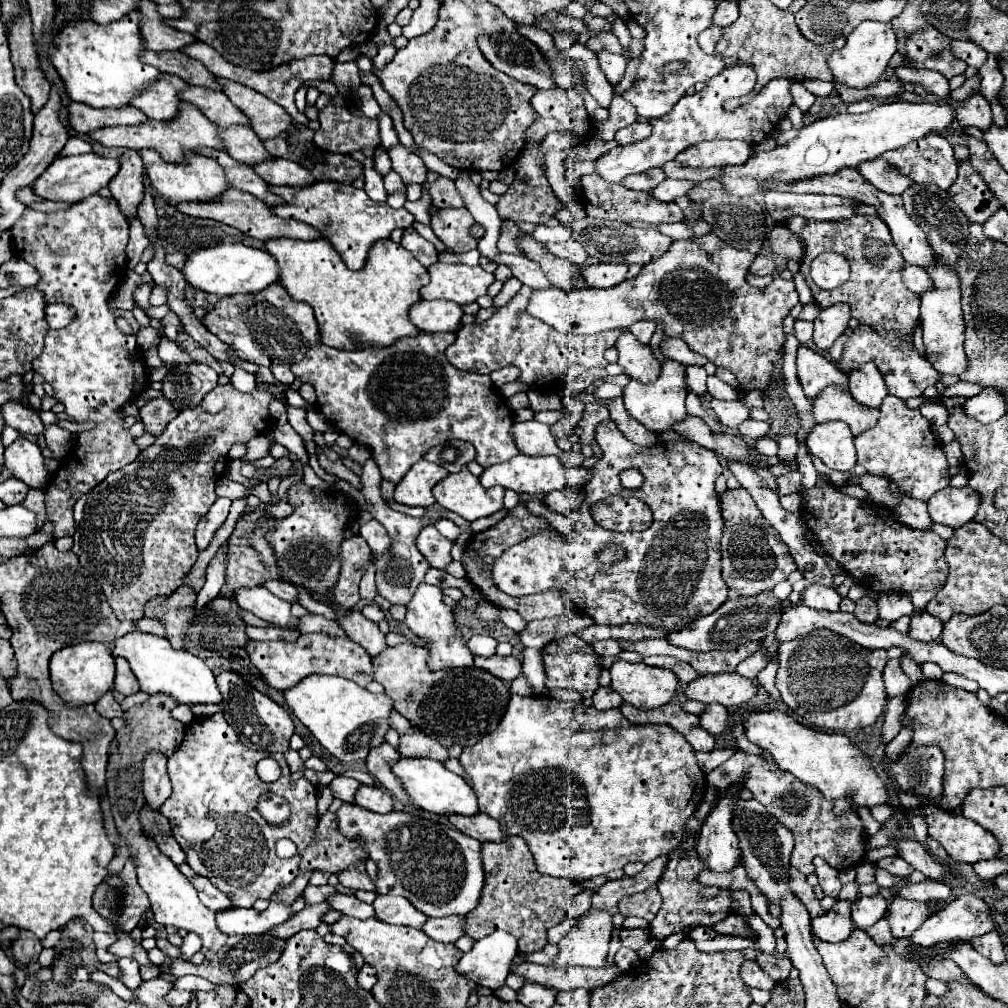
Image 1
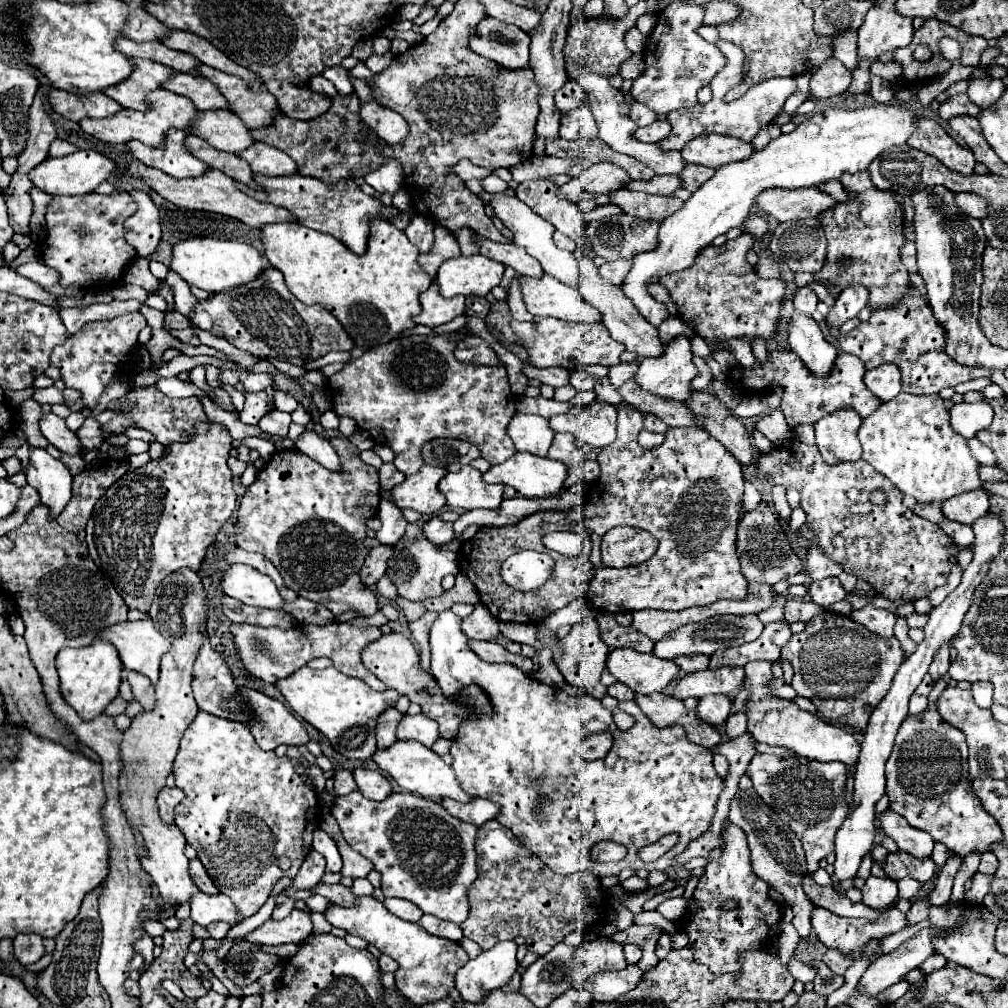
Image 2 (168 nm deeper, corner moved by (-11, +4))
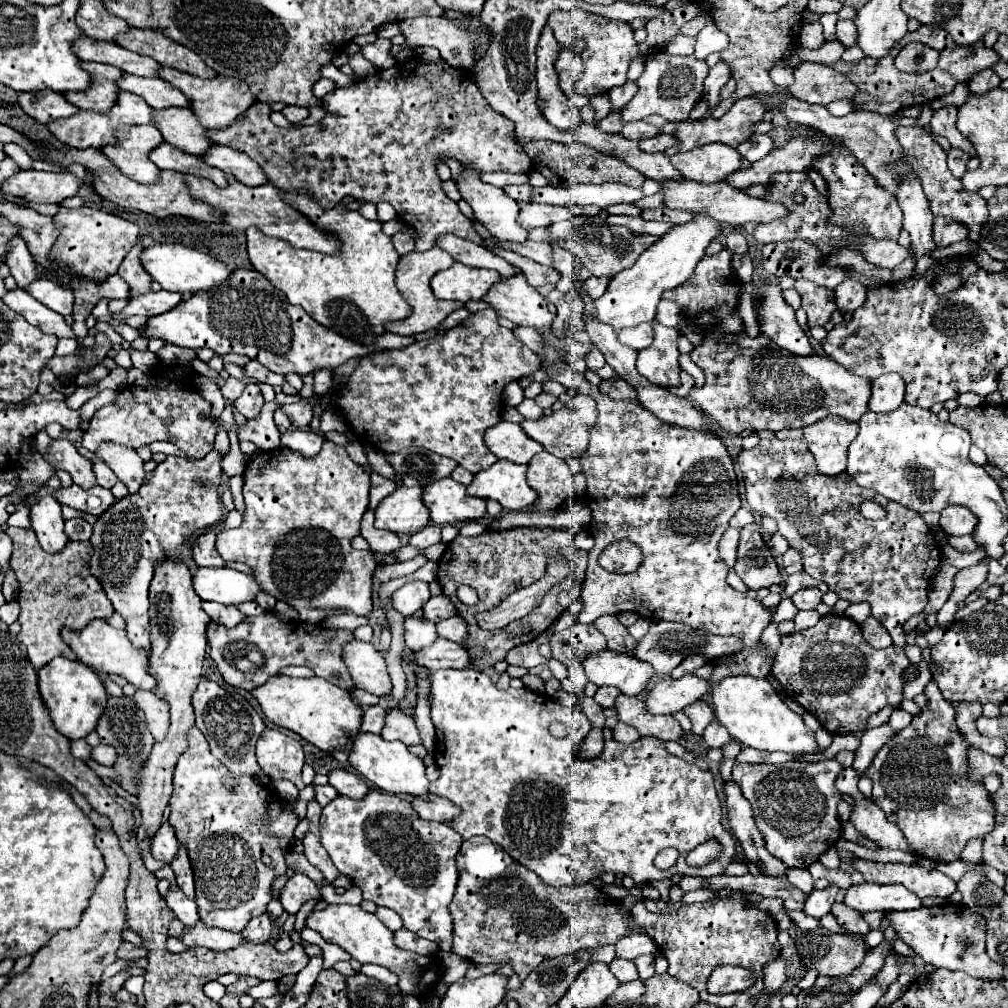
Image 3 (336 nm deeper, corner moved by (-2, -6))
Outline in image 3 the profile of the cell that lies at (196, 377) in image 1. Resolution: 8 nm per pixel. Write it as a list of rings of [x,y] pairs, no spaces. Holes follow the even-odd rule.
[[[226,379],[226,383],[224,383],[224,387],[222,387],[222,395],[224,395],[224,399],[230,399],[230,401],[234,401],[236,397],[240,397],[240,393],[244,391],[244,383],[242,381],[238,381],[238,379]]]

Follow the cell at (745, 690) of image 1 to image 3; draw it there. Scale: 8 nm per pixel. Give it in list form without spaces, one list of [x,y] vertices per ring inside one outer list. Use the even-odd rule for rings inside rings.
[[[684,675],[682,679],[662,679],[648,691],[646,709],[654,715],[676,713],[694,701],[704,699],[710,693],[710,681],[696,675]]]

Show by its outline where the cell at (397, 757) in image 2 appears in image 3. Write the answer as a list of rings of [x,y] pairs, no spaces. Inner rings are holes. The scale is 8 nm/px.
[[[360,733],[354,737],[354,749],[350,755],[350,765],[368,779],[374,787],[394,793],[394,795],[410,795],[410,797],[430,797],[430,781],[426,777],[426,765],[420,757],[412,755],[402,741],[384,741],[380,735]]]

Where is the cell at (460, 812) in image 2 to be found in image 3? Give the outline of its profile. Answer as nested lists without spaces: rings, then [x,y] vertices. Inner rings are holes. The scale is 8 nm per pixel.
[[[432,795],[430,799],[414,799],[412,801],[416,813],[426,821],[438,821],[438,823],[450,823],[460,815],[460,807],[454,805],[448,799]]]

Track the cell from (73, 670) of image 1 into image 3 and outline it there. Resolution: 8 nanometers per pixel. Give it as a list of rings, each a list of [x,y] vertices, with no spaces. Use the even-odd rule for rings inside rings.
[[[64,655],[54,657],[44,669],[40,669],[38,687],[40,695],[44,697],[44,703],[50,705],[52,723],[62,735],[66,735],[68,739],[82,739],[96,729],[98,719],[106,709],[108,693],[104,689],[100,675],[92,667],[84,665],[82,661],[68,659]]]

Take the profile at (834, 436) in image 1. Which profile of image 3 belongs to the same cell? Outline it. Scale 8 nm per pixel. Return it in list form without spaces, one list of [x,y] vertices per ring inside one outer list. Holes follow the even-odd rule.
[[[826,417],[816,421],[814,425],[808,425],[802,429],[804,431],[804,439],[810,447],[810,453],[816,459],[818,465],[818,473],[822,475],[838,475],[846,471],[846,451],[848,445],[854,441],[856,433],[858,433],[858,423],[848,423],[840,417]]]

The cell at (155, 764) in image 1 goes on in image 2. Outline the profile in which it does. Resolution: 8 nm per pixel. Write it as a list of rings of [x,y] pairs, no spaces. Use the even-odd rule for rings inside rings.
[[[165,787],[159,797],[157,797],[157,803],[159,803],[159,813],[161,813],[161,821],[165,825],[173,825],[173,809],[181,803],[183,799],[183,791],[177,789],[177,787]]]

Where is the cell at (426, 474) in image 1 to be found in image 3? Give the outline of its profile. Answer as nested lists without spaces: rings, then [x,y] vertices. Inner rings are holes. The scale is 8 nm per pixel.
[[[420,485],[396,487],[396,491],[382,499],[376,507],[374,525],[392,533],[416,533],[418,529],[430,525],[430,513],[428,507],[424,507],[422,493],[424,489]]]

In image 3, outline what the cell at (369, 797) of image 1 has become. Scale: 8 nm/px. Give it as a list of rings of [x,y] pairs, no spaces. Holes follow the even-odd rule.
[[[336,769],[332,771],[330,775],[330,785],[340,793],[340,795],[346,795],[350,799],[362,799],[366,797],[366,793],[370,791],[370,787],[366,785],[366,781],[356,775],[356,773],[350,773],[346,769]]]

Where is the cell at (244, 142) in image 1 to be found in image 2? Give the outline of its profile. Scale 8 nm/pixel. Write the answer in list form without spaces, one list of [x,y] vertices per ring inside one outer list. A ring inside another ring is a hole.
[[[227,109],[201,111],[201,119],[197,119],[197,131],[193,131],[193,135],[227,153],[239,153],[253,143],[245,123]]]

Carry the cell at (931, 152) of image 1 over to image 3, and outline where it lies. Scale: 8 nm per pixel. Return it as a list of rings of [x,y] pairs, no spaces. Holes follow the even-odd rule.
[[[898,127],[896,129],[896,139],[900,141],[908,161],[912,163],[916,175],[922,181],[924,193],[930,199],[930,209],[934,215],[948,215],[948,217],[958,217],[960,221],[964,221],[964,225],[968,225],[970,233],[968,239],[976,241],[980,235],[980,227],[986,223],[988,219],[988,209],[986,209],[986,201],[976,195],[976,193],[966,193],[964,185],[960,179],[956,179],[948,165],[946,165],[946,151],[922,129],[922,127]]]

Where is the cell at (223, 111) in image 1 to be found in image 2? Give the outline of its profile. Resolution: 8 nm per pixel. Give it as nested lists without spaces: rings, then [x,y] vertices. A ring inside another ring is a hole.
[[[177,73],[161,89],[169,89],[177,95],[185,95],[195,103],[197,109],[227,109],[225,97],[213,87],[211,81],[207,81],[201,75]]]

